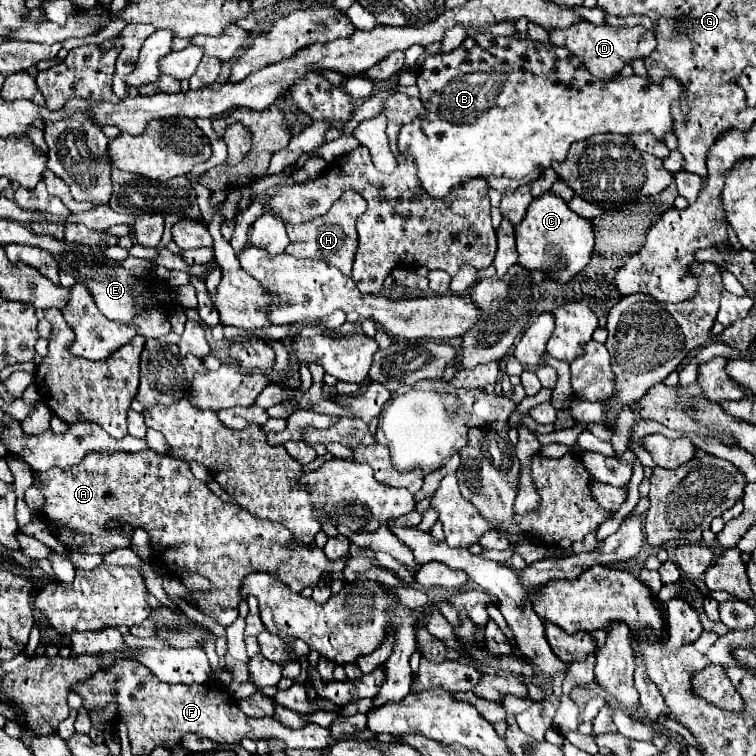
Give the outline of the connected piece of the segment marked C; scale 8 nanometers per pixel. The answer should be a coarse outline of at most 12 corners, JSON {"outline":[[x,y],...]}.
{"outline":[[560,195],[532,199],[514,227],[518,263],[570,281],[592,255],[592,223]]}

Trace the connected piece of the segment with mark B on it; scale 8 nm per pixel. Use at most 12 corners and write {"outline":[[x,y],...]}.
{"outline":[[474,33],[400,129],[432,197],[512,193],[596,133],[674,131],[672,75]]}

